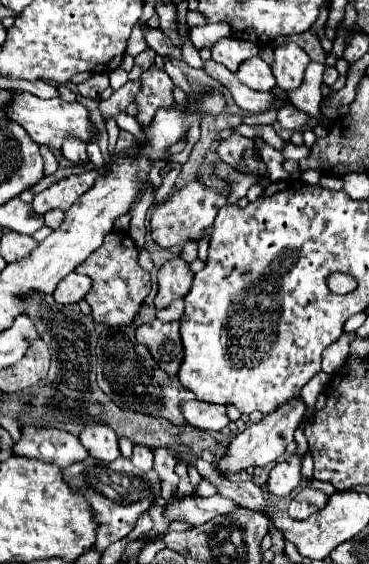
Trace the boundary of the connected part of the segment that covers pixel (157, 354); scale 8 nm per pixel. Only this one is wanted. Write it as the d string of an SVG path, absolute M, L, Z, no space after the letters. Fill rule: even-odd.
M158 319L136 327L136 339L146 345L154 361L162 371L176 377L178 365L182 365L182 339L180 321L162 323Z

